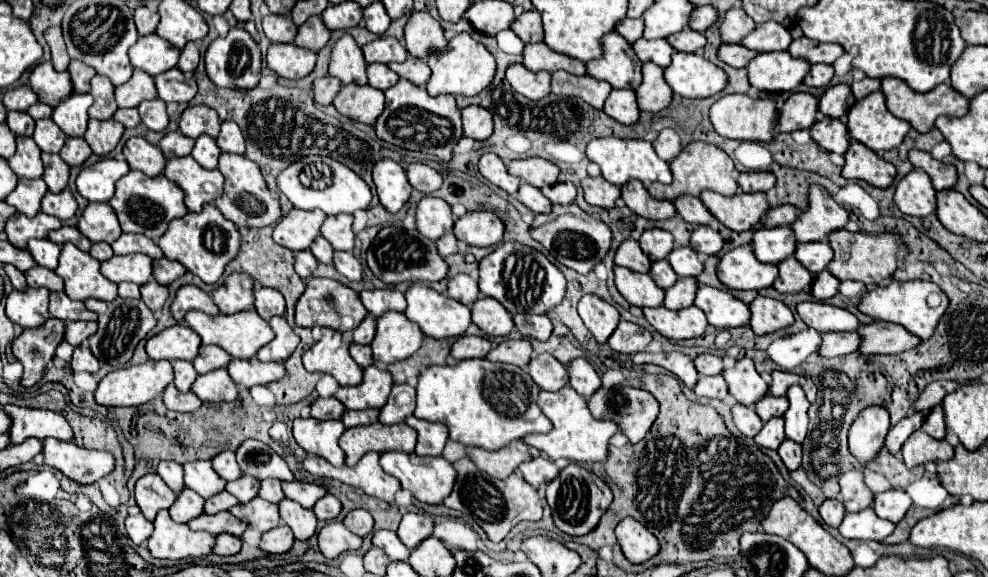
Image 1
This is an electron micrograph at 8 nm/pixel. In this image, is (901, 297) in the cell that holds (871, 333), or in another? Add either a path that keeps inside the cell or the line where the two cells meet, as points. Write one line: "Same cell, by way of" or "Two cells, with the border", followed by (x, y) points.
Two cells, with the border (876, 320), (899, 324), (901, 327), (904, 327), (906, 330), (912, 332), (913, 335), (918, 336), (918, 338), (920, 338), (921, 341)

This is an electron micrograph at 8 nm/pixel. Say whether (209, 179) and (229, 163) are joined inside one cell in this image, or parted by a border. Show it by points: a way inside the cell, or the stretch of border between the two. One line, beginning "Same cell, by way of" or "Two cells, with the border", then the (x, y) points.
Two cells, with the border (213, 203), (213, 201), (216, 200), (217, 197), (221, 196), (221, 193), (224, 193), (225, 178), (224, 175), (218, 169)

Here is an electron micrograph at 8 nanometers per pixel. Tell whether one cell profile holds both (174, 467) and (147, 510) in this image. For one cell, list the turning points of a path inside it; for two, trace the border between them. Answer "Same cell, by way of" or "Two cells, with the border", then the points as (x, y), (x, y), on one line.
Two cells, with the border (155, 472), (160, 475), (160, 478), (162, 478), (162, 480), (164, 480), (164, 482), (166, 482), (166, 484), (177, 495)

